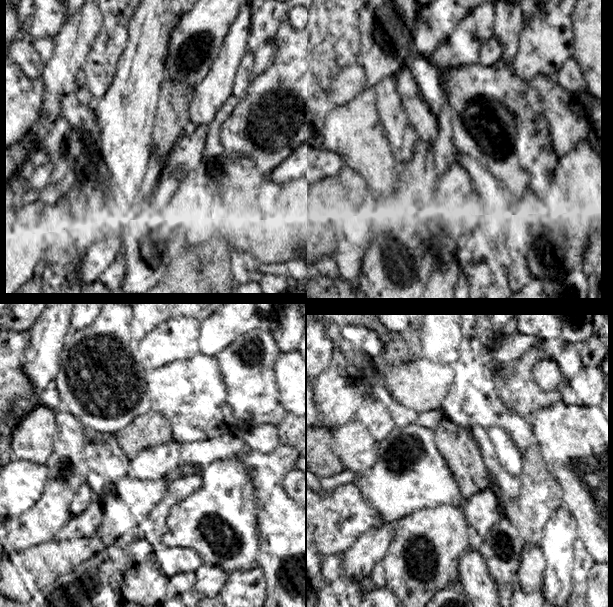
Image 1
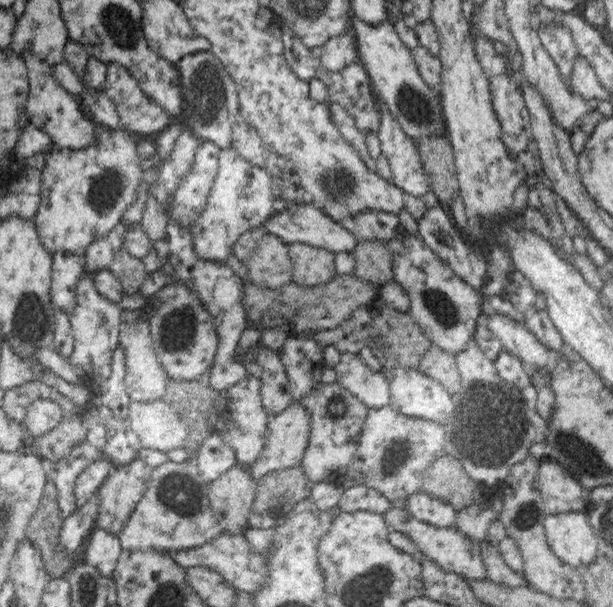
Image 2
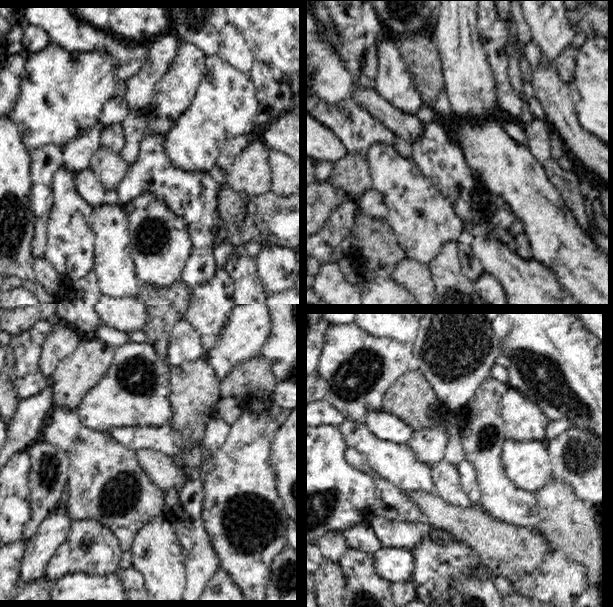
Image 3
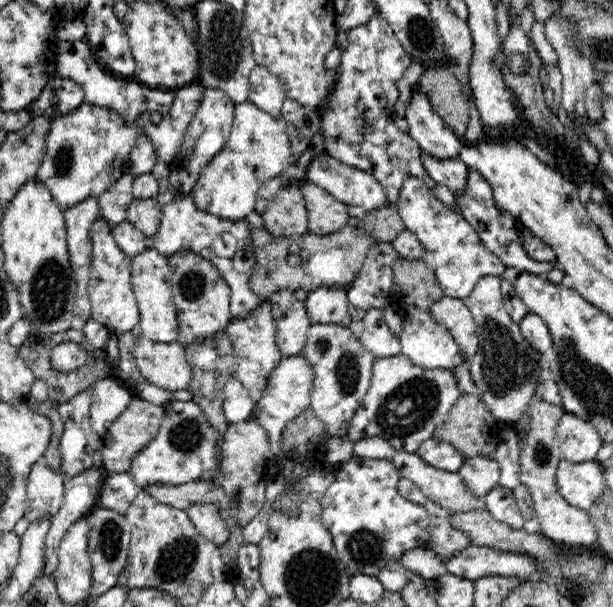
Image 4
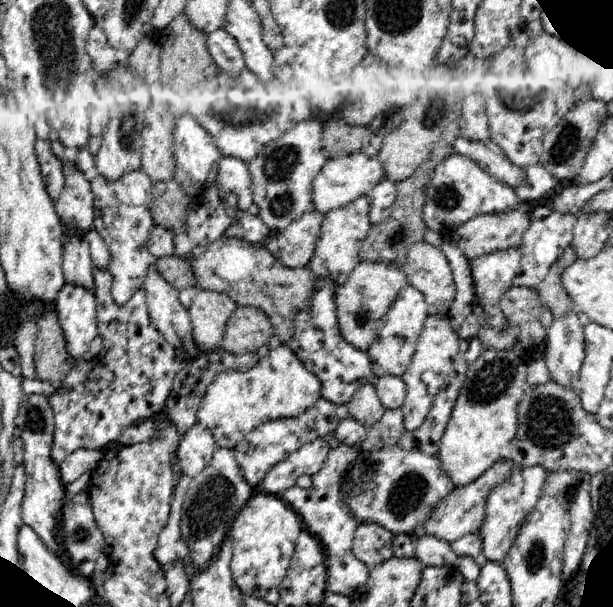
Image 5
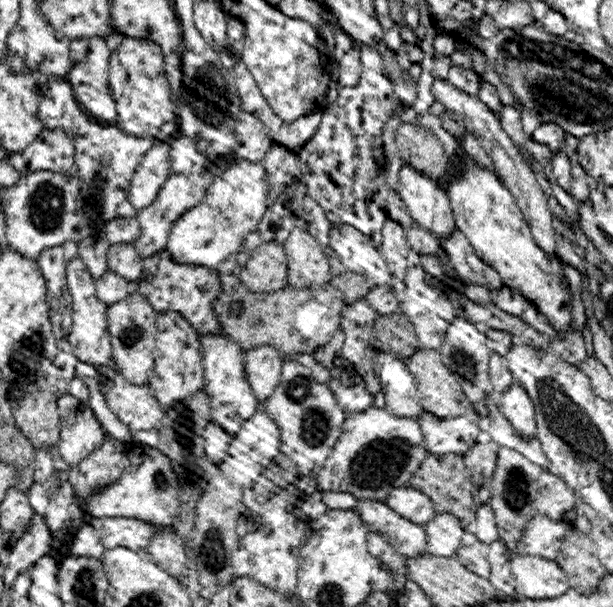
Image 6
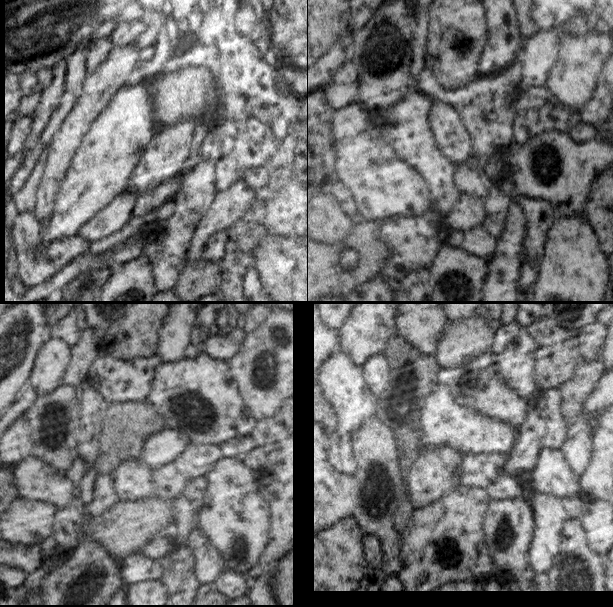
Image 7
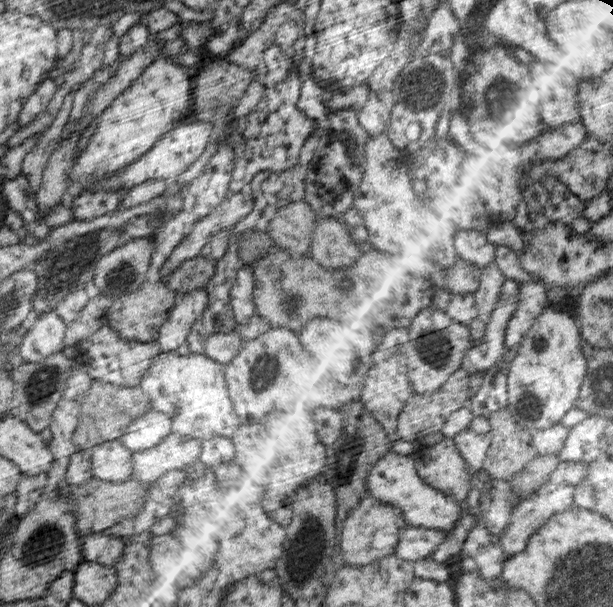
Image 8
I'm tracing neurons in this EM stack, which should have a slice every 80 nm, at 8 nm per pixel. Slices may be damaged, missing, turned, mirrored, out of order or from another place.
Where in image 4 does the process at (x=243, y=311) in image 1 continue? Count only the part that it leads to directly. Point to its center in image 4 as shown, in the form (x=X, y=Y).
(x=381, y=341)

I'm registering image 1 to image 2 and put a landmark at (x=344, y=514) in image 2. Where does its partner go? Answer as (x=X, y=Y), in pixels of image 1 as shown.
(x=245, y=461)

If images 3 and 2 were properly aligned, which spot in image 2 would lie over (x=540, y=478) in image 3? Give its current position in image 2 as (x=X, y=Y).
(x=584, y=550)

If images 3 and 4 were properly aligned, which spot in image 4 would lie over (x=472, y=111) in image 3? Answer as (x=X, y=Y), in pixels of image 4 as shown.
(x=502, y=145)

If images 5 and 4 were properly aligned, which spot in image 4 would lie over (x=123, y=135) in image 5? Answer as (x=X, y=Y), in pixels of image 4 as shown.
(x=493, y=318)

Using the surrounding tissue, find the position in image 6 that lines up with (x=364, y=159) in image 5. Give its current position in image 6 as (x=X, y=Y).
(x=250, y=474)

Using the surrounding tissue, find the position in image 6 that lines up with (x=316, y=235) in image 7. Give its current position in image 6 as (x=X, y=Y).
(x=275, y=287)

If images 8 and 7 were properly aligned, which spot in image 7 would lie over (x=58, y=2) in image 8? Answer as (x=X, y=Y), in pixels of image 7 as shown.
(x=11, y=42)

